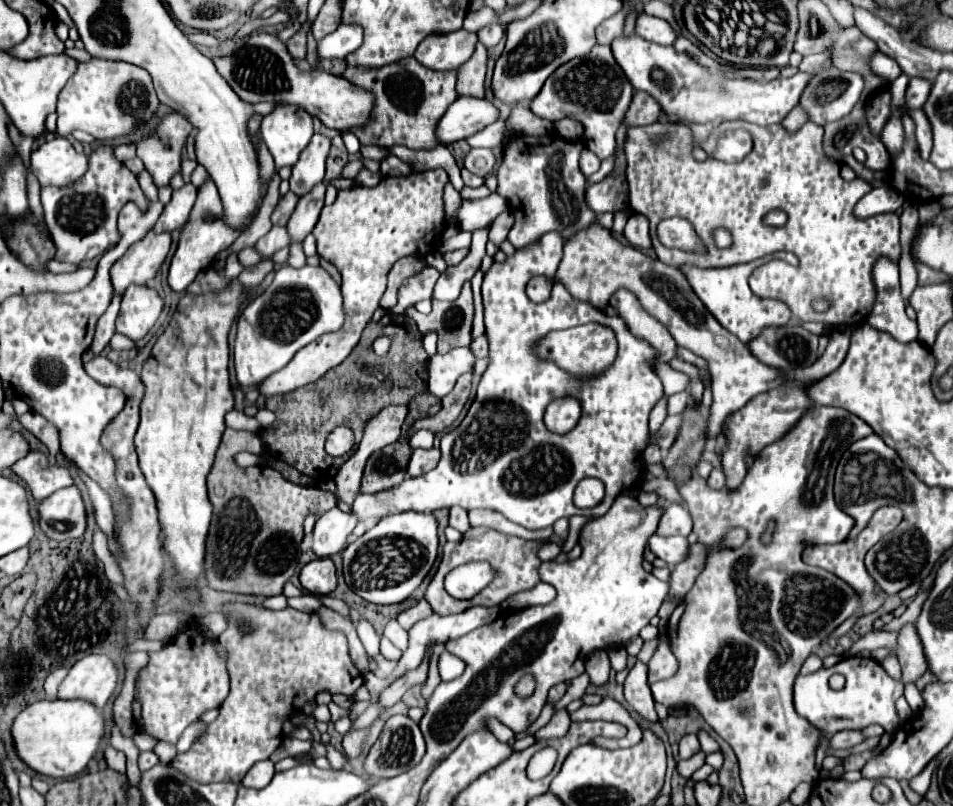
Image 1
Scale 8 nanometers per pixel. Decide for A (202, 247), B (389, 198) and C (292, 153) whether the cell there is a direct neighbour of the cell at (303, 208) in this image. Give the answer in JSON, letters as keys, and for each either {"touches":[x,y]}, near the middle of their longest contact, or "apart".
{"A":"apart","B":{"touches":[317,219]},"C":"apart"}

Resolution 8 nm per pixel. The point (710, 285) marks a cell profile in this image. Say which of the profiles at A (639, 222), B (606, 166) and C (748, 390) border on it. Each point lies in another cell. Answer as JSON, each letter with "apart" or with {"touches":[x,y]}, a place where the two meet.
{"A":"apart","B":"apart","C":{"touches":[709,310]}}

